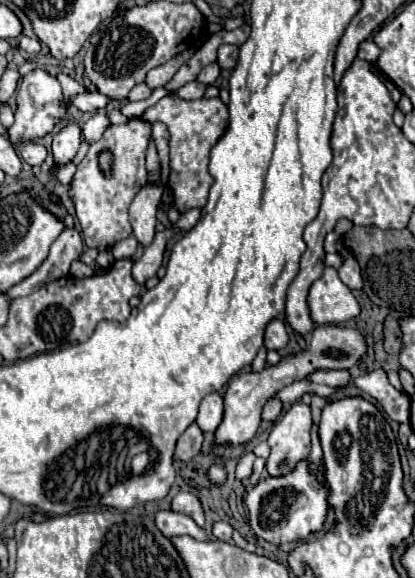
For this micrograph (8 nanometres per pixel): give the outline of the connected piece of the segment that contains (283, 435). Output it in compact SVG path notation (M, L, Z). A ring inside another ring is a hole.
M302 401L294 403L280 421L274 423L268 445L270 455L266 459L266 471L270 477L288 475L296 463L308 459L310 455L310 429L312 429L312 413L310 407Z

